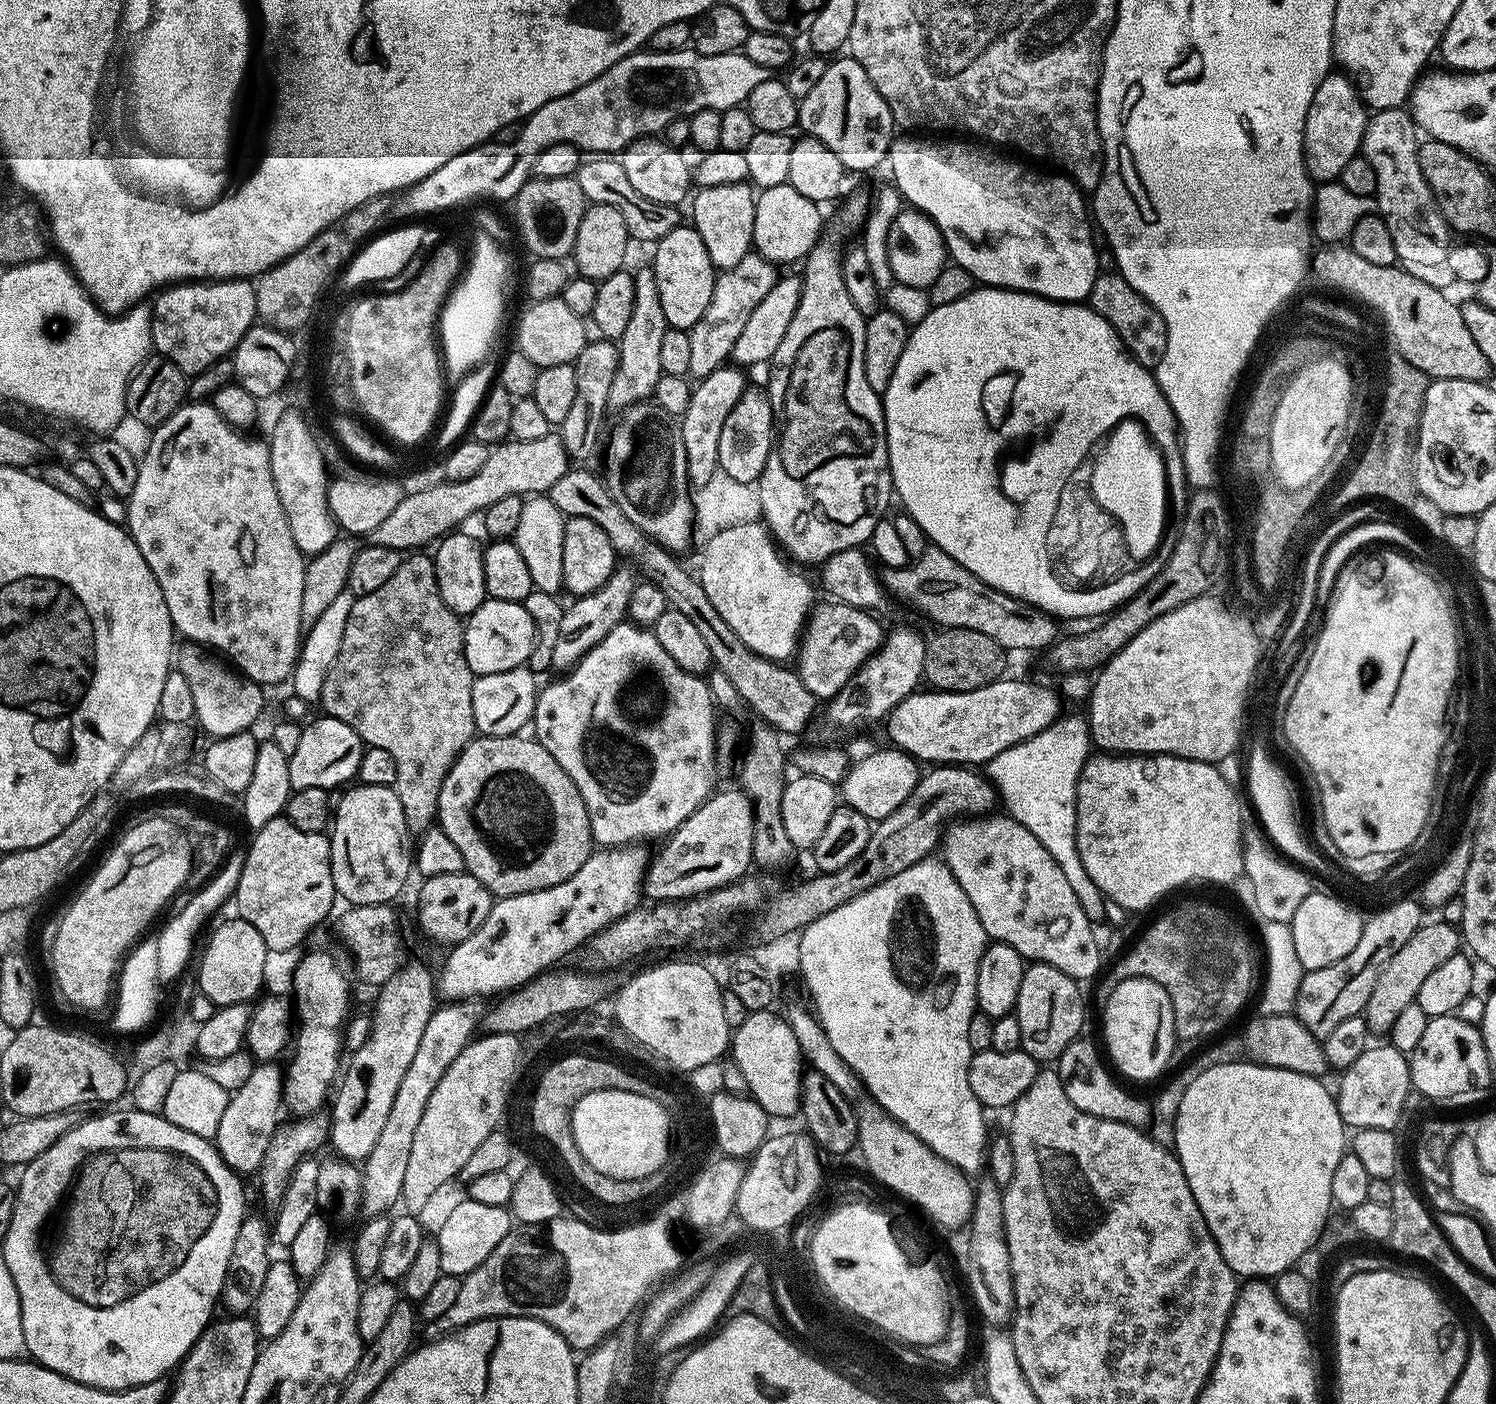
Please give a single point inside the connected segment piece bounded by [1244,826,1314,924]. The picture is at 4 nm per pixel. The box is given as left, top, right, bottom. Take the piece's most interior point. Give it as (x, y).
(1280, 886)

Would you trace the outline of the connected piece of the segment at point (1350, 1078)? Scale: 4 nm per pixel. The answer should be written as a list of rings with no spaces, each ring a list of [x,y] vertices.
[[[1384,1042],[1369,1046],[1353,1064],[1345,1067],[1340,1080],[1340,1092],[1335,1093],[1336,1105],[1345,1125],[1349,1129],[1391,1128],[1404,1116],[1408,1104],[1408,1092],[1413,1091],[1412,1075],[1408,1065],[1409,1057]]]

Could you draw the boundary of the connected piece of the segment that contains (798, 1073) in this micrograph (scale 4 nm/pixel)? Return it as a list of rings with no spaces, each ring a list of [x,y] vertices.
[[[767,1010],[763,1012],[749,1012],[746,1022],[735,1029],[734,1035],[730,1040],[730,1056],[733,1061],[741,1068],[741,1072],[747,1082],[751,1099],[755,1100],[765,1112],[771,1116],[790,1116],[799,1113],[800,1110],[800,1082],[802,1079],[802,1057],[798,1038],[794,1038],[794,1030],[784,1020],[783,1015],[775,1011]]]

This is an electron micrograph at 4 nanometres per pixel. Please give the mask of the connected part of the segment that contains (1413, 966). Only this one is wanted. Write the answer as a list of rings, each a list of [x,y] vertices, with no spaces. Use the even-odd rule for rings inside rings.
[[[1437,918],[1433,924],[1421,923],[1419,930],[1410,938],[1410,942],[1406,942],[1406,946],[1402,946],[1402,950],[1398,950],[1398,954],[1394,954],[1394,958],[1390,958],[1390,962],[1386,962],[1382,974],[1378,974],[1378,982],[1374,982],[1370,1002],[1364,1007],[1362,1013],[1368,1022],[1369,1029],[1373,1033],[1387,1033],[1394,1024],[1394,1018],[1398,1018],[1398,1014],[1402,1014],[1402,1010],[1406,1010],[1406,1006],[1416,1003],[1416,995],[1418,990],[1422,990],[1422,982],[1426,982],[1426,978],[1430,978],[1430,974],[1434,974],[1434,970],[1438,966],[1442,966],[1442,962],[1446,962],[1446,958],[1457,955],[1461,948],[1462,932],[1455,923],[1443,918]]]

